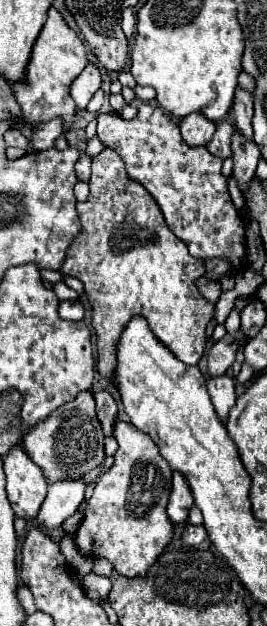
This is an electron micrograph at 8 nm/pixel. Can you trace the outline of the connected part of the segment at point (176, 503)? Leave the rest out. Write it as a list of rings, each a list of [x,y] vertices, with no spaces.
[[[174,472],[172,478],[172,494],[170,494],[170,502],[168,502],[168,516],[174,524],[182,522],[188,518],[188,510],[192,508],[194,498],[190,494],[190,486],[186,486],[186,478],[182,478],[182,474]]]

